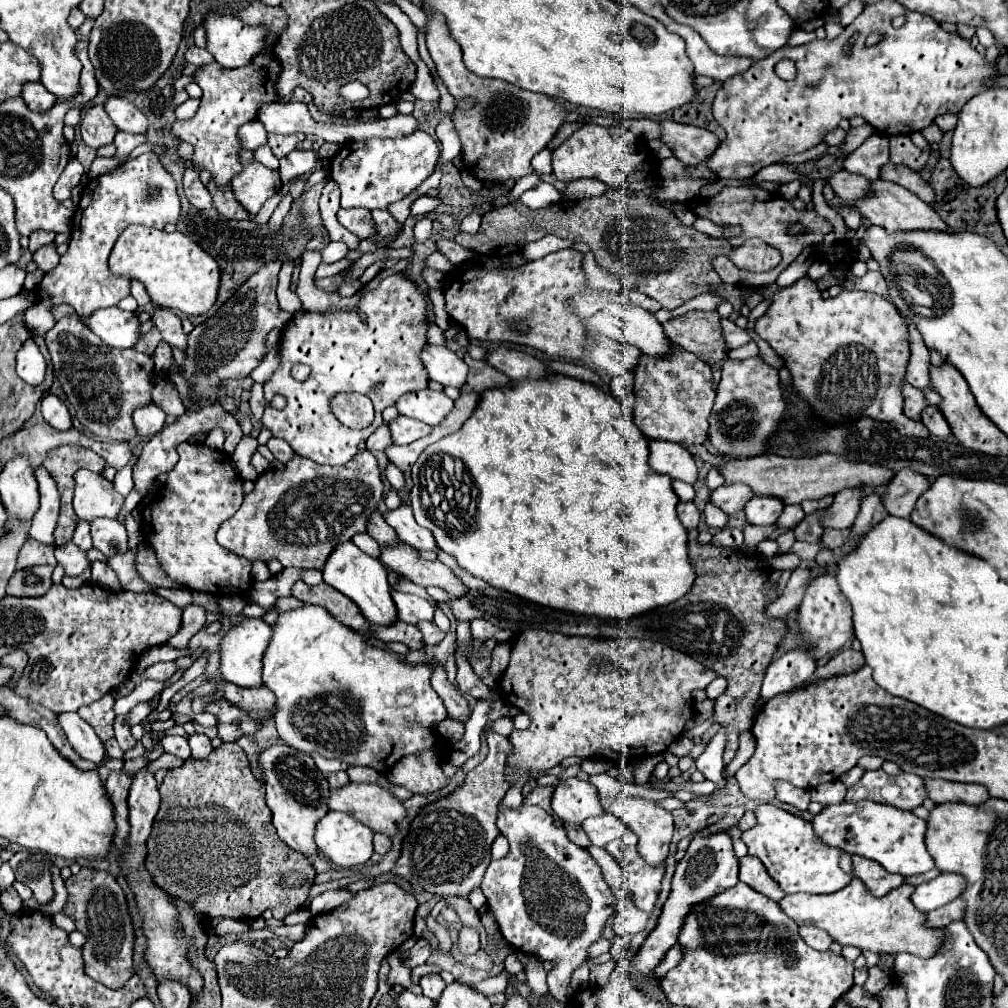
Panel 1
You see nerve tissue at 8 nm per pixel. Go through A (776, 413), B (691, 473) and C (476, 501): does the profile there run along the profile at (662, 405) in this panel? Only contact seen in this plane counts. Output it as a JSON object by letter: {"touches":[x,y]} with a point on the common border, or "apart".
{"A":{"touches":[709,415]},"B":{"touches":[664,440]},"C":{"touches":[637,425]}}

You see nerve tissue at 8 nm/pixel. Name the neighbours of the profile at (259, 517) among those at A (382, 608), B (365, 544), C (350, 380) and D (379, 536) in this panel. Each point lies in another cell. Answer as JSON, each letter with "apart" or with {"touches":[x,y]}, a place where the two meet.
{"A":{"touches":[333,551]},"B":{"touches":[358,533]},"C":{"touches":[325,463]},"D":{"touches":[369,519]}}

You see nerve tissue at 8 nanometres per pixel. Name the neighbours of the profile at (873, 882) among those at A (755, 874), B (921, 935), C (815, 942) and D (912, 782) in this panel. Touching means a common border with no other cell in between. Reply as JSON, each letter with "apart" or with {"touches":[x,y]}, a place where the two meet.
{"A":"apart","B":{"touches":[871,892]},"C":"apart","D":"apart"}

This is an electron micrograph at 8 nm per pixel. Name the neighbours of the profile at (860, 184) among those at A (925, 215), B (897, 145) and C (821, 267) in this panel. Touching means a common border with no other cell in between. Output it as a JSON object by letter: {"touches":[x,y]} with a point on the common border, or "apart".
{"A":{"touches":[868,196]},"B":"apart","C":"apart"}

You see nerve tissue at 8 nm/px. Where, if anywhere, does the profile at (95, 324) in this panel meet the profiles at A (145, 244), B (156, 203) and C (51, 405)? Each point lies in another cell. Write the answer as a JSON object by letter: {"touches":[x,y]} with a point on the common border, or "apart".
{"A":"apart","B":{"touches":[101,308]},"C":"apart"}

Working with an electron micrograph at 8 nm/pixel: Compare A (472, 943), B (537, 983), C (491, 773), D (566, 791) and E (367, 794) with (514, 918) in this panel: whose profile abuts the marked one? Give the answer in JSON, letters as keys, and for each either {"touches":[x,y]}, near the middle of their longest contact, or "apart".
{"A":"apart","B":{"touches":[547,983]},"C":{"touches":[495,819]},"D":{"touches":[571,839]},"E":"apart"}

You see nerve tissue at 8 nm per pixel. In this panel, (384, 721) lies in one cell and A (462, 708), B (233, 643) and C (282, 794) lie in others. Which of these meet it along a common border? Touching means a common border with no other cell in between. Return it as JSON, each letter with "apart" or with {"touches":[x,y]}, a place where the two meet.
{"A":{"touches":[435,690]},"B":{"touches":[264,654]},"C":{"touches":[296,748]}}

